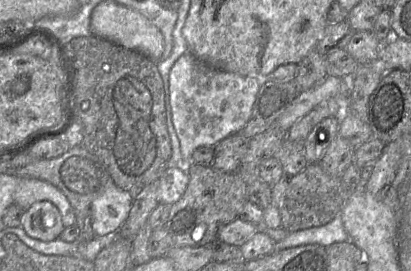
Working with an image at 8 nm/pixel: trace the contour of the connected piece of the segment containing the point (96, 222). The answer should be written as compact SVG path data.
M109 180L104 191L91 205L91 225L95 236L105 236L110 233L117 233L126 221L132 203L133 199L129 193L117 187L112 180Z

